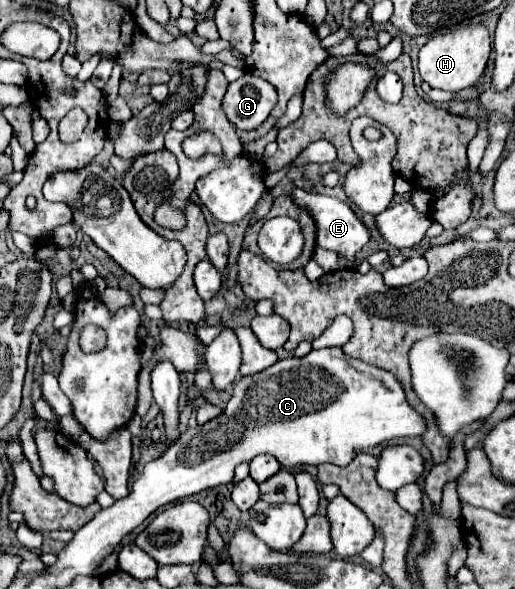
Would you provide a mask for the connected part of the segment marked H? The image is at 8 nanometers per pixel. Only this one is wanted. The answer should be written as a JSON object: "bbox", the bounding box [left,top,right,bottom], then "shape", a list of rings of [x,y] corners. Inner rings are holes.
{"bbox":[419,25,491,91],"shape":[[[467,25],[457,31],[437,35],[419,49],[421,79],[427,81],[431,87],[443,91],[461,91],[465,87],[471,87],[483,75],[491,51],[489,45],[491,45],[491,37],[485,25]]]}

